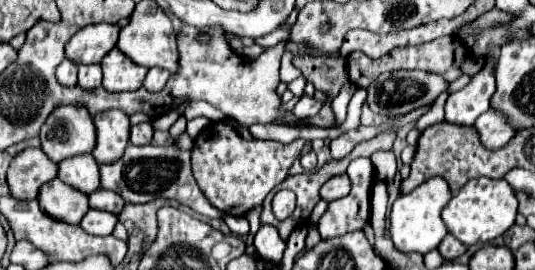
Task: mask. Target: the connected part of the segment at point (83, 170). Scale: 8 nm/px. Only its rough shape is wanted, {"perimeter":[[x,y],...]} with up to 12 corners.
{"perimeter":[[92,155],[68,157],[58,177],[86,193],[100,187]]}

